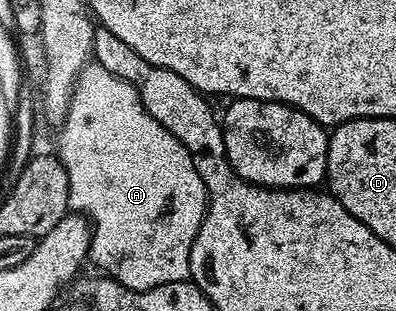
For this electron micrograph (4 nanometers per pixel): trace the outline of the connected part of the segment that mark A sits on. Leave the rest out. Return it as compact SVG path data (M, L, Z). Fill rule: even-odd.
M91 61L84 67L83 72L77 77L71 100L67 106L67 116L64 117L59 131L59 151L57 158L63 163L69 177L69 208L72 212L86 215L93 224L91 228L91 254L90 262L96 263L100 272L106 273L110 278L116 279L123 287L131 291L148 291L157 285L169 285L173 281L184 281L191 273L191 250L193 241L197 237L197 229L201 229L201 221L207 212L207 186L201 181L201 173L197 173L197 165L193 165L193 157L189 157L189 149L165 129L145 109L137 89L129 81L119 79L109 69L100 63Z

